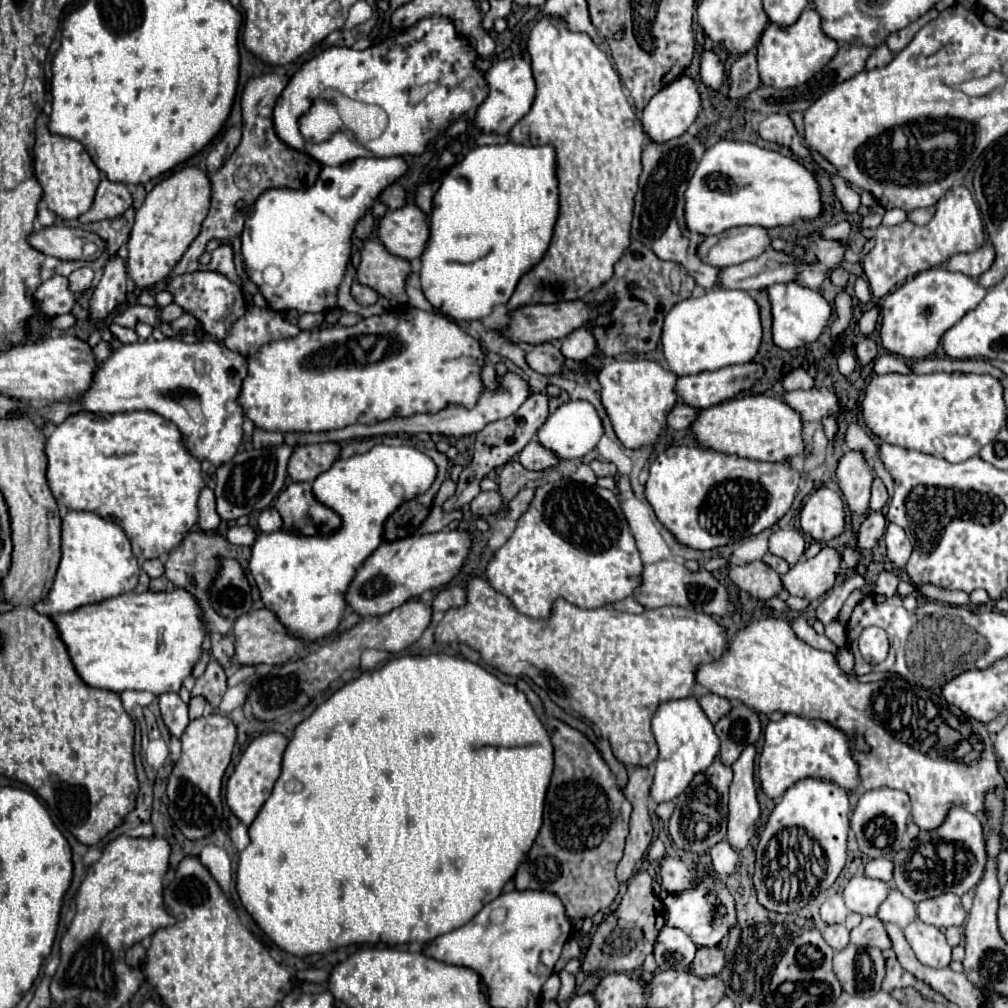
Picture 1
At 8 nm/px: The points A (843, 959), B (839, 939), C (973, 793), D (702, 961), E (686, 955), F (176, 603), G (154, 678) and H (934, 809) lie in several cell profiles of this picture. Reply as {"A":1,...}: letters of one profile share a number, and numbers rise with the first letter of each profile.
{"A":1,"B":2,"C":3,"D":4,"E":5,"F":6,"G":6,"H":3}

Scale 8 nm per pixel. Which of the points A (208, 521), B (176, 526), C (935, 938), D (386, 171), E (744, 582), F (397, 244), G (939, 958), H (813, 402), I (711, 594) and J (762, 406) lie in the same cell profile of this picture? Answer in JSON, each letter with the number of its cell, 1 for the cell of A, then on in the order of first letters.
{"A":1,"B":2,"C":3,"D":4,"E":5,"F":6,"G":3,"H":7,"I":8,"J":9}

